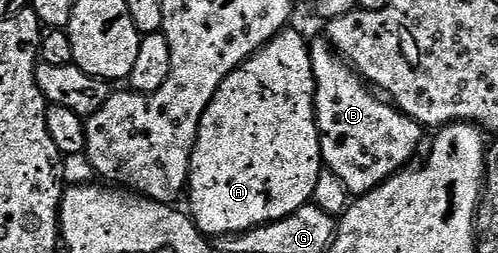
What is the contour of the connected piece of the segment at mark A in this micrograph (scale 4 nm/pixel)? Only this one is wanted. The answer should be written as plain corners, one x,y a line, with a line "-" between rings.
286,29
277,34
275,38
256,51
247,62
238,67
225,78
219,85
215,97
207,105
207,109
201,118
201,124
197,130
197,140
193,146
193,156
189,166
189,181
187,184
187,196
189,195
189,207
191,218
196,223
201,234
206,237
219,235
236,235
239,231
250,231
252,227
261,227
264,223
274,223
291,213
295,213
301,207
306,206
312,200
315,193
315,185
320,183
323,174
321,161
321,135
317,132
317,114
315,113
315,77
311,65
311,53
309,52
310,40
304,39
294,29

